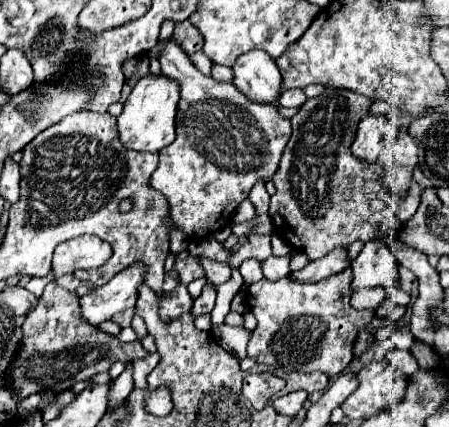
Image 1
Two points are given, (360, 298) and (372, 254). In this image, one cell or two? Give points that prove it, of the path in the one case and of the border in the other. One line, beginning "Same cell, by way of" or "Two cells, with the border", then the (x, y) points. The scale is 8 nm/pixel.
Two cells, with the border (352, 290), (376, 286), (385, 287), (386, 290)

